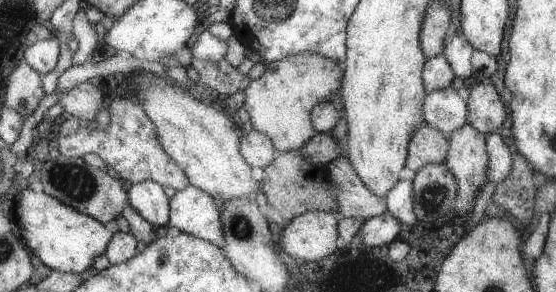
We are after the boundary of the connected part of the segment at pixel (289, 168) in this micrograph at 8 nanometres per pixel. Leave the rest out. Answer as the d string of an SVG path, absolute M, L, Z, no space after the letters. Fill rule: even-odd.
M293 150L280 153L271 165L264 168L264 172L263 192L267 200L289 222L310 211L338 212L335 186L329 179L328 165L314 166L302 151Z

